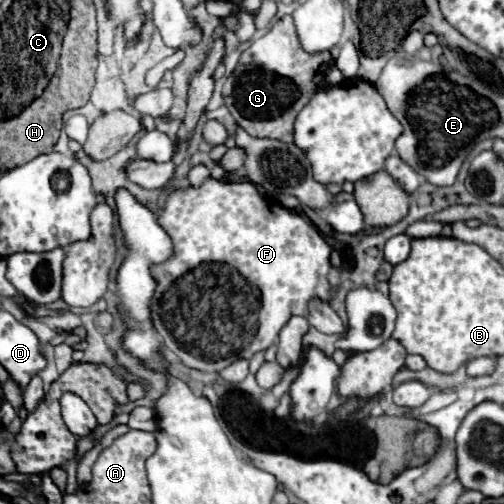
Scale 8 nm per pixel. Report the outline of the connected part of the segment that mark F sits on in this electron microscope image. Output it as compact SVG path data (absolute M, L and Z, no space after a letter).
M209 176L197 188L195 186L175 188L167 196L165 206L163 206L157 222L169 234L169 238L173 240L173 256L169 260L161 262L161 264L151 266L151 276L157 282L155 294L151 298L151 322L153 322L153 328L157 330L157 334L163 338L165 346L189 368L195 368L195 370L201 370L201 372L221 372L233 360L239 360L239 358L249 360L255 352L269 348L277 340L277 334L279 334L281 326L289 320L289 316L293 316L293 314L305 316L307 314L307 302L311 298L315 298L315 296L317 298L329 298L331 296L329 282L327 282L327 272L331 268L331 264L329 264L331 246L325 242L323 234L303 214L287 210L287 208L283 208L275 202L267 202L257 192L253 182L223 182L223 180L215 180L215 178Z

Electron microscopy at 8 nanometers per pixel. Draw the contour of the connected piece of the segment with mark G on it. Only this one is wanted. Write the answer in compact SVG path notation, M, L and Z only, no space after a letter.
M283 16L259 40L255 40L239 58L235 72L227 78L223 88L225 106L235 122L251 138L273 138L293 142L293 122L299 110L313 98L325 82L331 66L329 52L309 54L303 50L293 18Z

